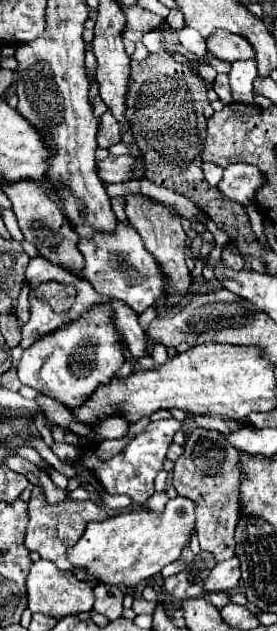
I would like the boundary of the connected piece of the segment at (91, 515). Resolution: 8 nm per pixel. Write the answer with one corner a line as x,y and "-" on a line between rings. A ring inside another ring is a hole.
34,487
32,499
30,499
30,523
26,531
26,547
30,551
40,553
40,557
52,561
58,565
58,569
72,571
80,581
88,581
88,573
84,567
76,567
68,561
66,551
78,543
78,539
84,535
84,529
90,521
104,521
108,519
108,513
104,507
96,505
94,501
60,501
56,505
50,505
44,497
44,491
40,487

